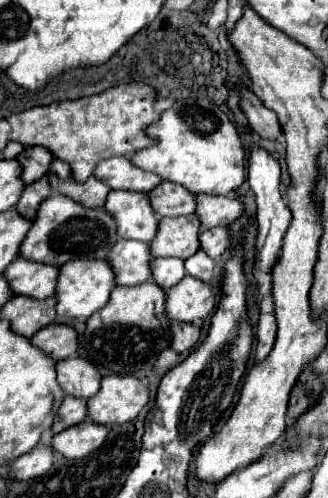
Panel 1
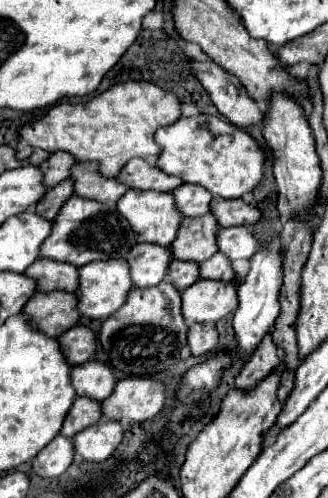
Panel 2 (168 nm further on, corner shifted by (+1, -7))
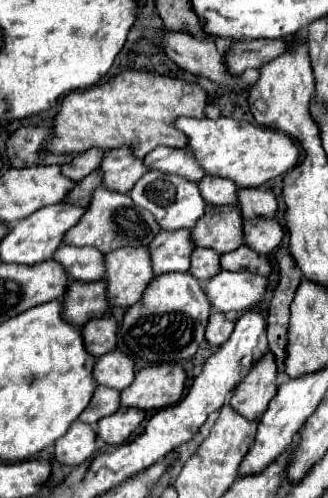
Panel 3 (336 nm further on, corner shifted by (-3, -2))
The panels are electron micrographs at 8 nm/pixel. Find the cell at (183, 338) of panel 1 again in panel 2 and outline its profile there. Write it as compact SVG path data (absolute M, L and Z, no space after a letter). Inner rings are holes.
M193 324L187 332L187 344L193 356L215 352L217 342L219 342L219 334L215 330L215 324Z

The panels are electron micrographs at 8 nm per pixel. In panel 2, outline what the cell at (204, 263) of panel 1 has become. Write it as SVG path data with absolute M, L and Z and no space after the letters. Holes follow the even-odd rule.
M213 254L209 260L199 264L199 276L207 278L207 280L221 280L221 282L229 282L233 280L235 272L231 268L231 262L223 256L223 254Z

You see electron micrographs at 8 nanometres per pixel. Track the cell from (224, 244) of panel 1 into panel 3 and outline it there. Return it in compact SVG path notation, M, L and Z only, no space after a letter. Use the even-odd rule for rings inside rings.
M247 219L245 221L245 245L261 255L269 255L279 247L285 231L275 219Z

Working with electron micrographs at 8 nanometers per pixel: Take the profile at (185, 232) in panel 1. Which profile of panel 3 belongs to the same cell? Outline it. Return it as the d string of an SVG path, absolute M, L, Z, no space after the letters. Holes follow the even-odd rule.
M239 205L213 207L193 227L193 235L195 235L197 247L211 247L221 255L235 251L245 243L241 207Z

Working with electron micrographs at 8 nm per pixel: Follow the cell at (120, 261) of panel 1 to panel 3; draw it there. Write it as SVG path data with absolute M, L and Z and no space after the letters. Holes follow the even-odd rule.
M191 229L161 231L149 245L155 275L171 271L189 271L191 251L195 249Z

